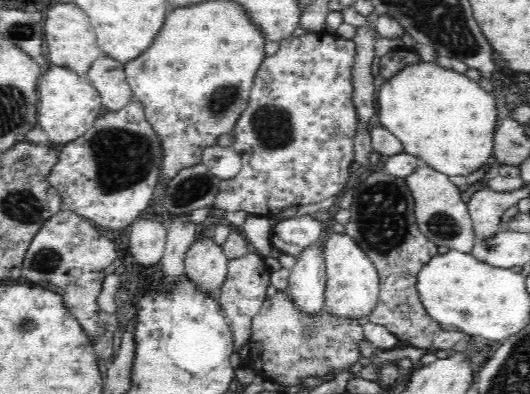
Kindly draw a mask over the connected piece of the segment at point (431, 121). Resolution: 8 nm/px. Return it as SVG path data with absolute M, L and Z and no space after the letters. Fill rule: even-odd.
M421 60L405 63L389 78L380 80L375 88L373 123L394 134L407 154L449 176L466 176L487 164L487 160L492 156L492 136L497 114L499 113L493 93L481 88L465 74L443 68L433 62Z

